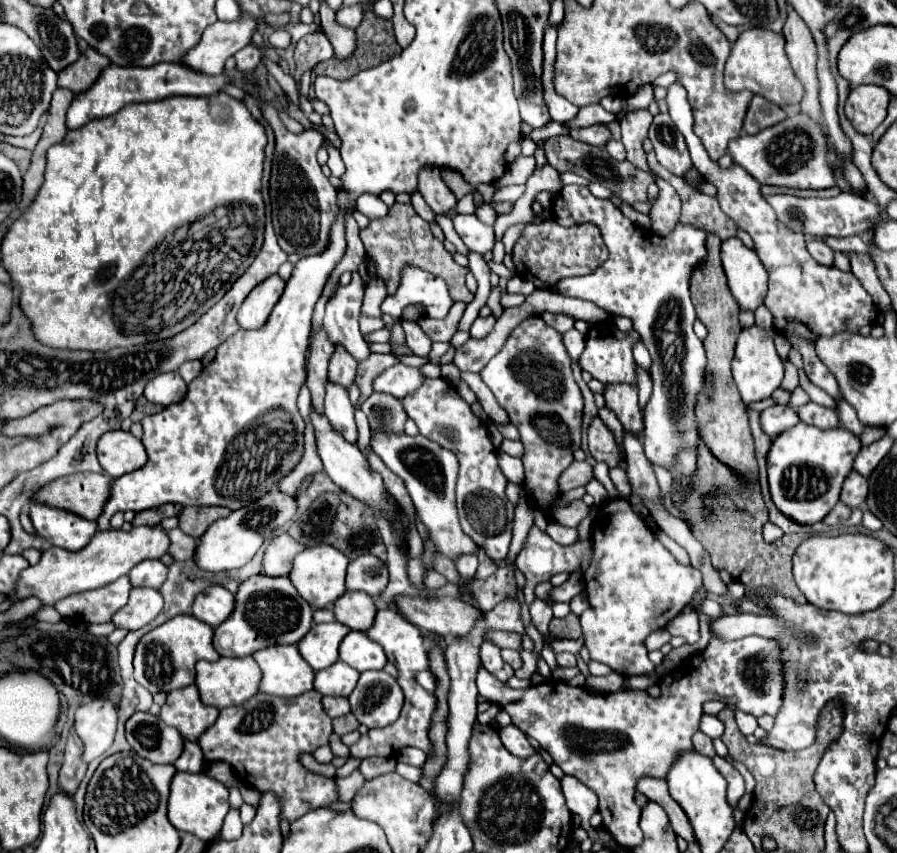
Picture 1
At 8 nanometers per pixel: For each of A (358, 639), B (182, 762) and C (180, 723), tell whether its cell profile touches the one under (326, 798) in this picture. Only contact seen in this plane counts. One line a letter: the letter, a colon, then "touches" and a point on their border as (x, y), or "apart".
A: apart
B: touches (201, 752)
C: touches (208, 727)

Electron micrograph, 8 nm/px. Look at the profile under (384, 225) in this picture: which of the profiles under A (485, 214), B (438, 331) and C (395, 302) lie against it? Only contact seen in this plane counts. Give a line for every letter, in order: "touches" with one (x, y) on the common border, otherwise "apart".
A: apart
B: touches (461, 300)
C: touches (426, 271)

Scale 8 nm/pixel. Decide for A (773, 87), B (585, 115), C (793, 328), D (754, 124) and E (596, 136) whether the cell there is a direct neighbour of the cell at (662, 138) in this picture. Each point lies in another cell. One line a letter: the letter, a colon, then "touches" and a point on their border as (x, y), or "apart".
A: apart
B: apart
C: touches (683, 136)
D: apart
E: apart

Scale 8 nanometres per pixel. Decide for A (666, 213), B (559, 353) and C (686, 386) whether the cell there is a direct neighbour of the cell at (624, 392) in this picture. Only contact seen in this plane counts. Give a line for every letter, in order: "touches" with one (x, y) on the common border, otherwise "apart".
A: apart
B: apart
C: touches (643, 423)

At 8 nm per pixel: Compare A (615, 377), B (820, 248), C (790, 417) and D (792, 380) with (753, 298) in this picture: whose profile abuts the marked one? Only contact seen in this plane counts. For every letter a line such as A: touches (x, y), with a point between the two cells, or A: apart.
A: apart
B: apart
C: apart
D: apart

